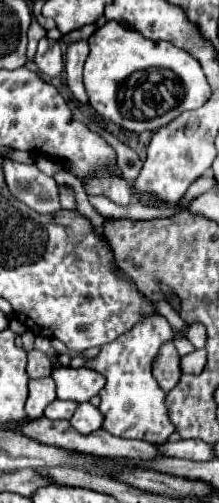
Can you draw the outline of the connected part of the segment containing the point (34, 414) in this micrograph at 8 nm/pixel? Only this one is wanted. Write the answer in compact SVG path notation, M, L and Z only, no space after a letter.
M51 377L29 381L29 399L25 405L25 411L31 419L37 419L43 415L45 407L55 401L55 383Z

